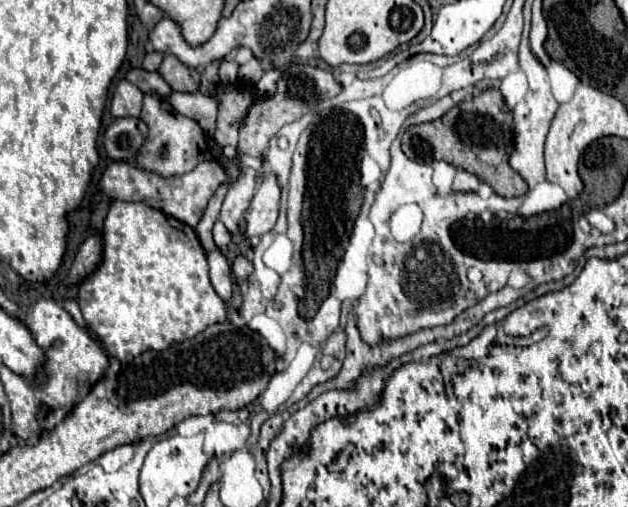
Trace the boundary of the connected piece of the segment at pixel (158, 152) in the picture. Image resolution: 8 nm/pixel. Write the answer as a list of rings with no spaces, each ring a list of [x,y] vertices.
[[[144,96],[144,108],[140,118],[148,124],[150,134],[140,152],[136,154],[136,166],[144,170],[158,172],[160,176],[174,176],[174,174],[186,174],[194,170],[200,162],[208,156],[208,138],[204,130],[198,126],[198,122],[182,116],[176,112],[168,98],[162,96]]]

